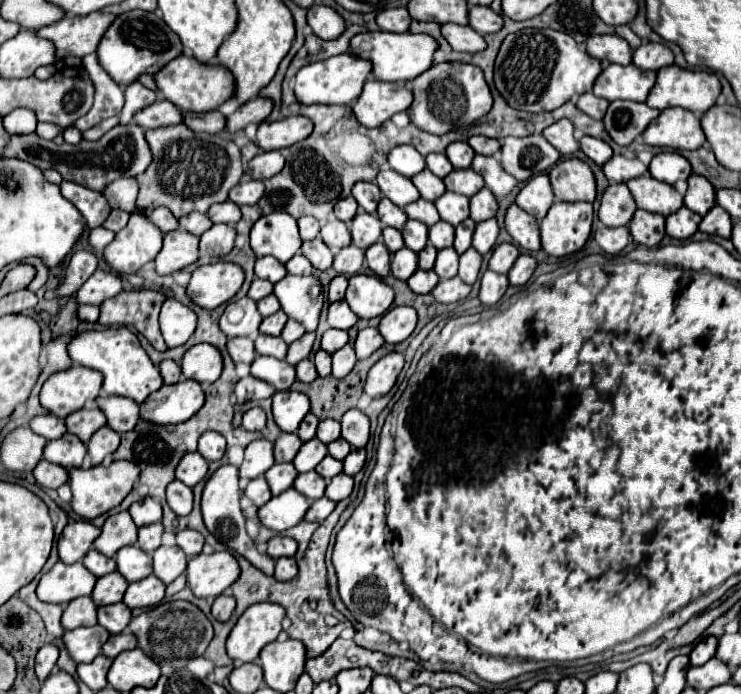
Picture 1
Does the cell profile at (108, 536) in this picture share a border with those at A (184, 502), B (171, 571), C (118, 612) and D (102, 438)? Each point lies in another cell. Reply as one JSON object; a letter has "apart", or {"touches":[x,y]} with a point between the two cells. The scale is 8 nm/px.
{"A":"apart","B":"apart","C":"apart","D":"apart"}

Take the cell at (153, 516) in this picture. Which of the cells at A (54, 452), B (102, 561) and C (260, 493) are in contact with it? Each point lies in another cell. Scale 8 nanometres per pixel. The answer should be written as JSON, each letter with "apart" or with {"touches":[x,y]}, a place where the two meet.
{"A":"apart","B":"apart","C":"apart"}

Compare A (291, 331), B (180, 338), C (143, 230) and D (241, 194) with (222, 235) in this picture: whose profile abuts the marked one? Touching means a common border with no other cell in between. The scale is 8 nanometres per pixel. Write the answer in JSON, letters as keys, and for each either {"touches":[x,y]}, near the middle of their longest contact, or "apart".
{"A":"apart","B":"apart","C":"apart","D":"apart"}

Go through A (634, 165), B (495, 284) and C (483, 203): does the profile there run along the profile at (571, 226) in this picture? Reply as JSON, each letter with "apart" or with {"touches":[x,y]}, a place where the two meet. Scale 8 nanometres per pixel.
{"A":"apart","B":"apart","C":"apart"}

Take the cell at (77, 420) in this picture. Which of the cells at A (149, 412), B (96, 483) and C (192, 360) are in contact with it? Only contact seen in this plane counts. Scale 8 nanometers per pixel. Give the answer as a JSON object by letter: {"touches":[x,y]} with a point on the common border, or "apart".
{"A":"apart","B":"apart","C":"apart"}

